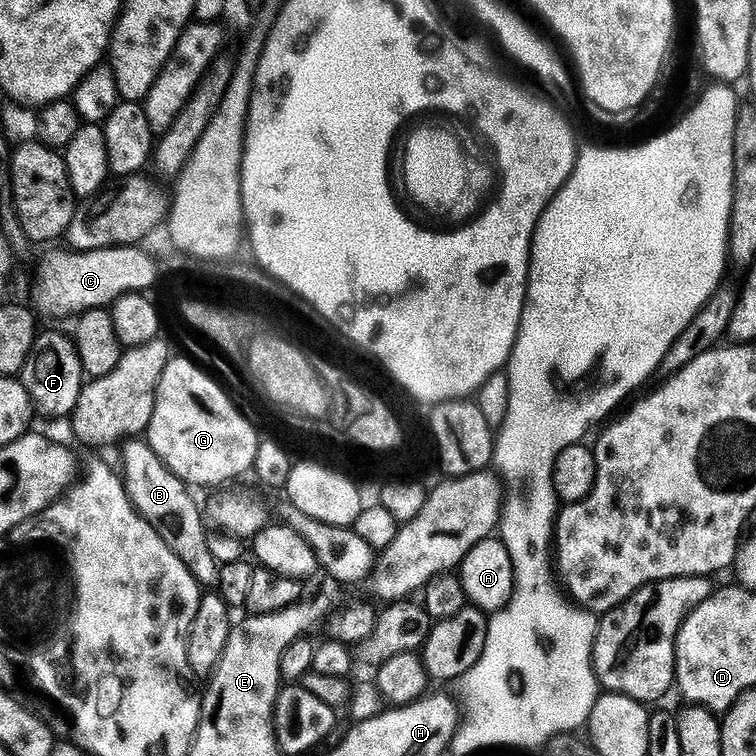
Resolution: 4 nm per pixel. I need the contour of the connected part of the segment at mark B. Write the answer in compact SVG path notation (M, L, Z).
M130 438L123 443L122 479L127 496L137 512L154 526L157 534L166 542L166 546L178 555L178 558L190 570L192 576L203 589L216 590L221 584L220 565L209 552L209 533L202 520L202 512L194 500L194 495L184 480L177 478L162 462L154 450L142 438Z

